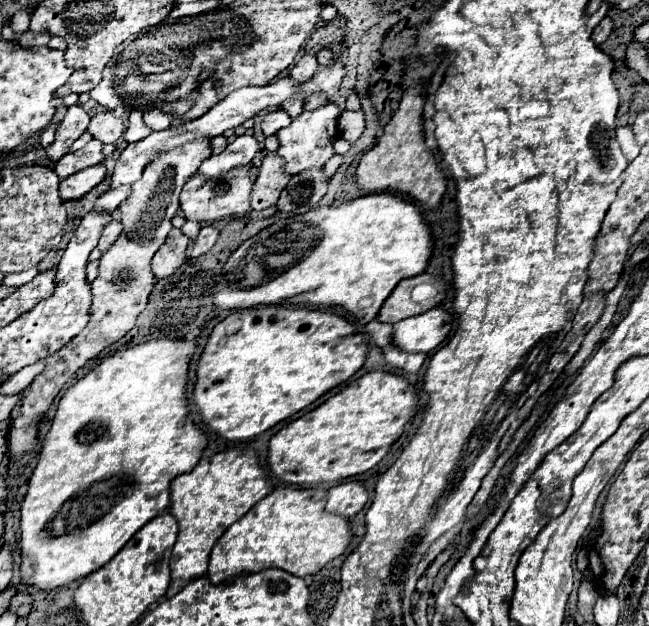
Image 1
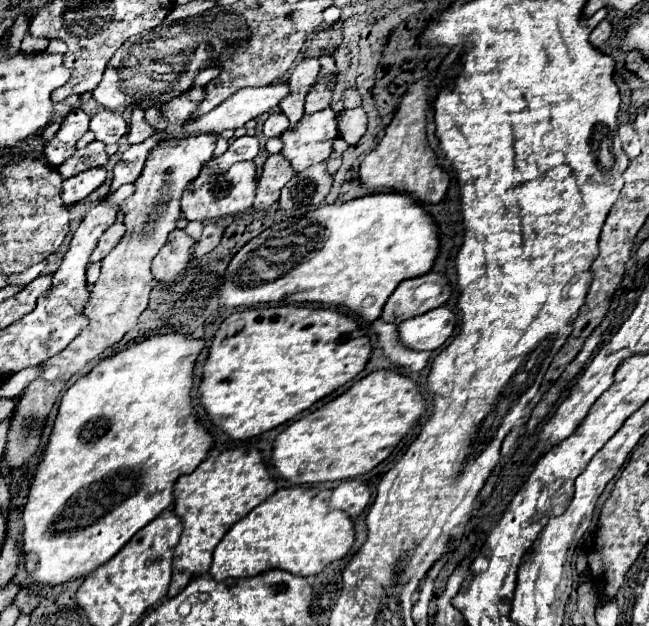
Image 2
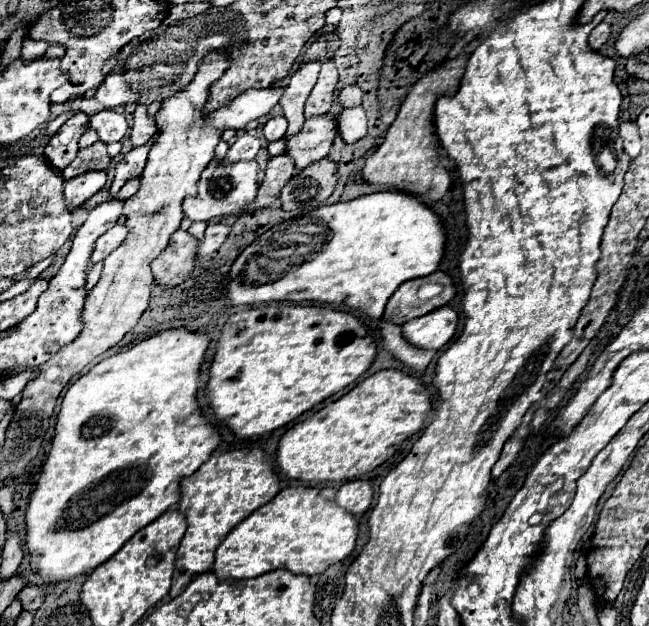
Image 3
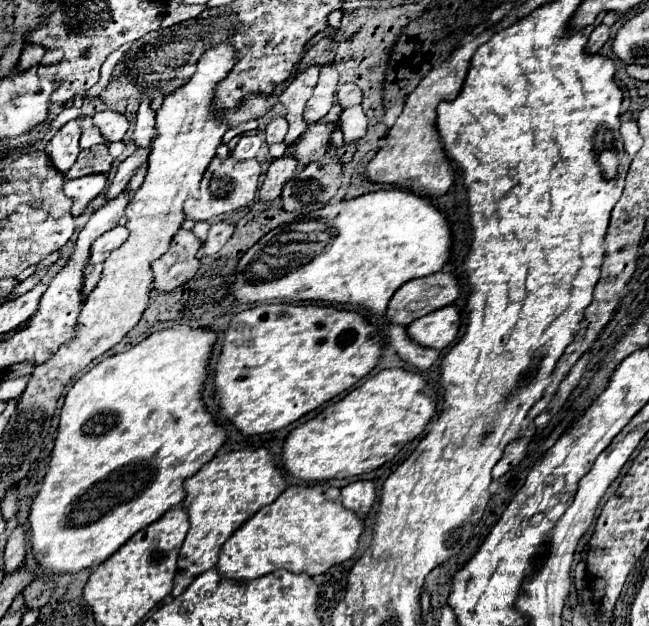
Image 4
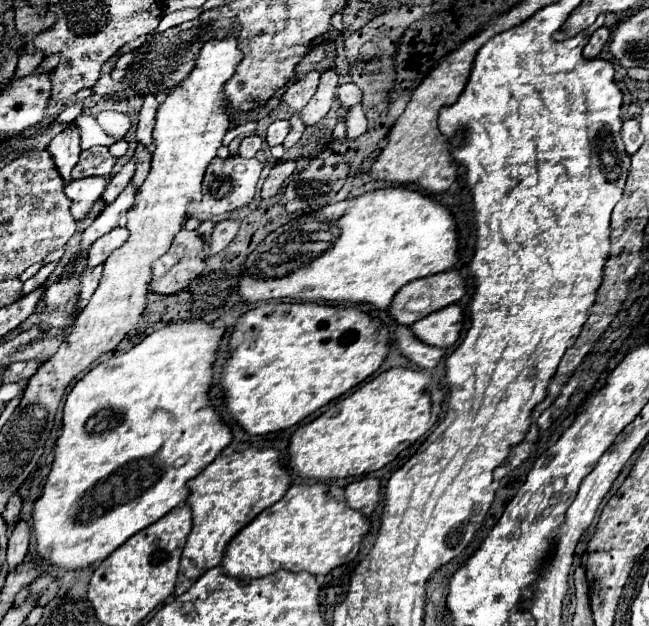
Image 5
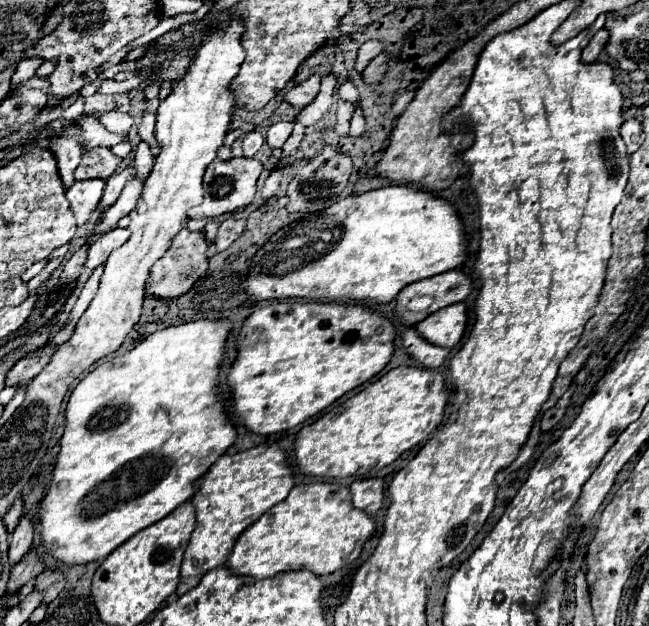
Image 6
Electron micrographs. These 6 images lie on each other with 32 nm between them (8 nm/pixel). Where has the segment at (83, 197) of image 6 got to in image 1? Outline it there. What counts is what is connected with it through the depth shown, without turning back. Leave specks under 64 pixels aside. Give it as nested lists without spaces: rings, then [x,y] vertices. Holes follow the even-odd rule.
[[[96,164],[92,168],[84,168],[84,172],[76,172],[76,176],[68,176],[60,180],[60,198],[62,200],[74,200],[84,196],[88,190],[92,190],[96,184],[100,184],[106,176],[106,166]]]

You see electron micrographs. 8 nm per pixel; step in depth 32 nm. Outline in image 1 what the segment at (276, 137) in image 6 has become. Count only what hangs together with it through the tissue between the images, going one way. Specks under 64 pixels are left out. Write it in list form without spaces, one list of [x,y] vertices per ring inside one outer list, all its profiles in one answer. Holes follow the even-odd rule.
[[[278,108],[278,110],[270,110],[264,114],[262,118],[262,132],[264,136],[270,136],[270,134],[276,134],[280,128],[288,126],[292,118],[288,118],[290,114],[284,110],[284,108]]]

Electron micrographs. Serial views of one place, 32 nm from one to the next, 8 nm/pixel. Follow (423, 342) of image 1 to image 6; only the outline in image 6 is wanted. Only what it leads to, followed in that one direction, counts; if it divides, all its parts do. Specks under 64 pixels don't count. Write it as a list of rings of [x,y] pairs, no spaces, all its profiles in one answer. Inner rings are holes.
[[[452,304],[448,308],[442,308],[428,318],[420,320],[414,330],[430,344],[452,348],[458,344],[466,328],[466,306],[464,304]]]

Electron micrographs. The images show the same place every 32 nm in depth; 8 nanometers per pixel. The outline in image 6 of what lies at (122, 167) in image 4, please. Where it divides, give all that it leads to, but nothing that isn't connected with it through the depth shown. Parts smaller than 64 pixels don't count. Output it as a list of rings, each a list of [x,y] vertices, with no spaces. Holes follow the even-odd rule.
[[[128,166],[128,168],[122,168],[120,172],[112,174],[106,182],[106,188],[104,188],[104,194],[102,194],[102,200],[100,200],[100,208],[106,210],[108,206],[112,206],[112,202],[118,200],[122,188],[126,186],[126,180],[130,180],[130,176],[134,174],[134,166]]]

